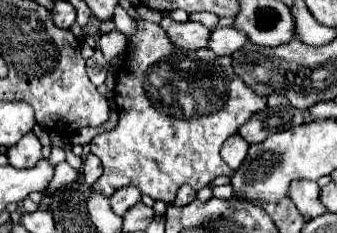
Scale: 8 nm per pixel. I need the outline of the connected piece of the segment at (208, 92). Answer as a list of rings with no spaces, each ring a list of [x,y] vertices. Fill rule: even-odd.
[[[135,17],[135,33],[127,37],[127,51],[121,67],[117,69],[113,93],[119,109],[119,123],[111,133],[95,135],[91,141],[91,153],[103,163],[103,175],[97,179],[93,189],[99,189],[111,197],[115,189],[123,185],[135,185],[141,189],[141,193],[165,203],[173,203],[181,185],[191,185],[195,191],[199,191],[215,177],[231,175],[233,171],[227,169],[219,157],[221,145],[227,137],[237,133],[237,129],[253,113],[267,105],[265,97],[259,97],[239,77],[233,75],[229,57],[217,57],[215,53],[209,53],[209,49],[185,51],[173,47],[161,25],[143,21],[139,17]]]

